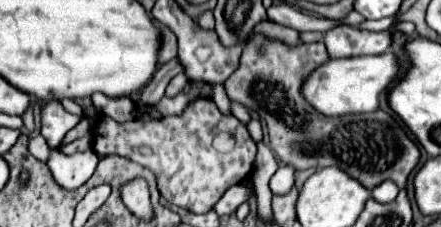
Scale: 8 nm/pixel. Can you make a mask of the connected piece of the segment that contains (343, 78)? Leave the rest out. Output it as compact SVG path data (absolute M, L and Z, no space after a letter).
M391 52L379 56L357 56L349 60L329 60L315 68L303 82L303 98L325 116L359 114L377 110L379 96L385 94L397 76L397 60Z

